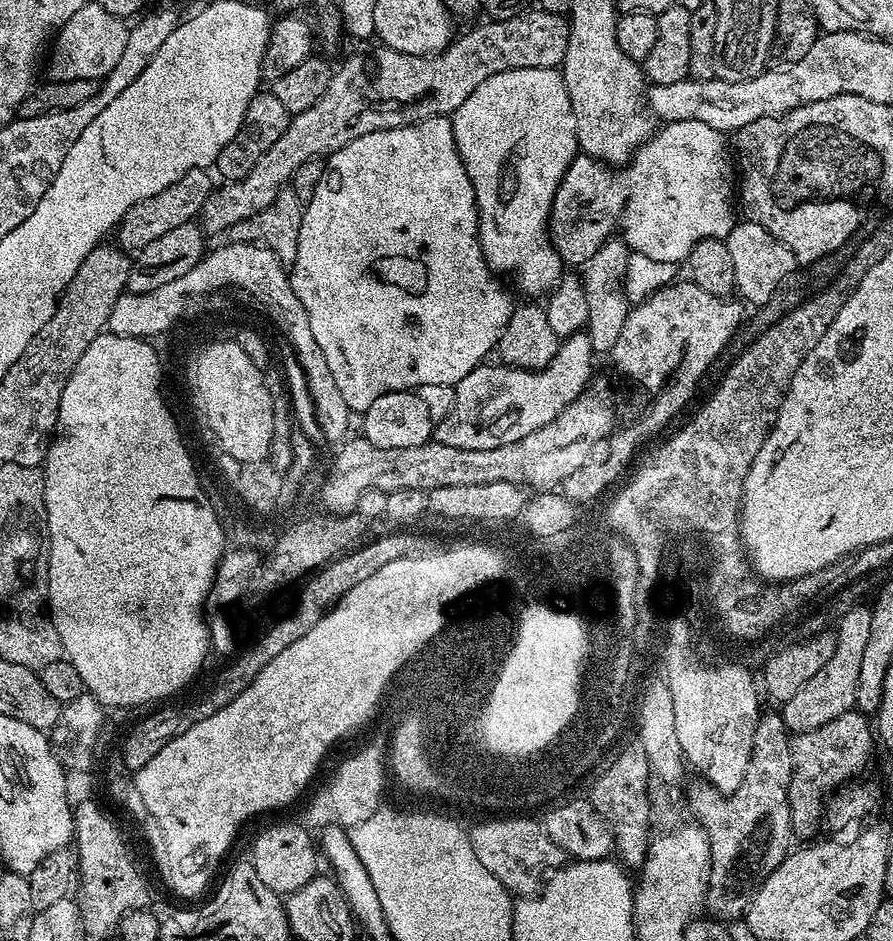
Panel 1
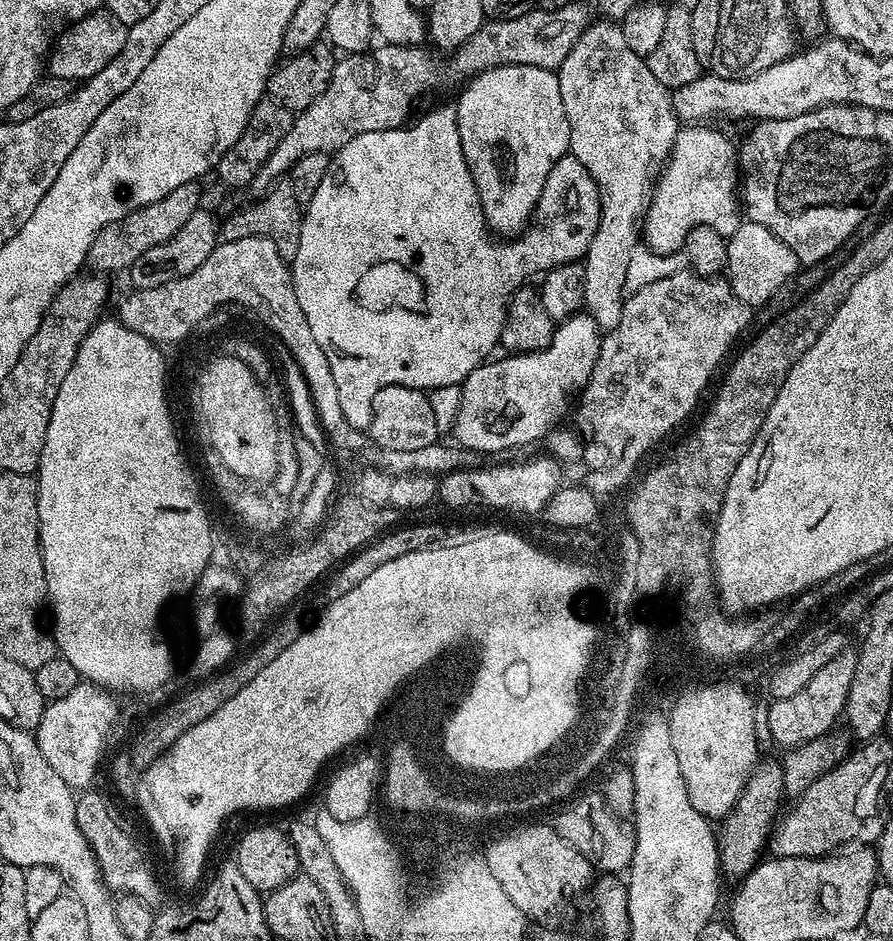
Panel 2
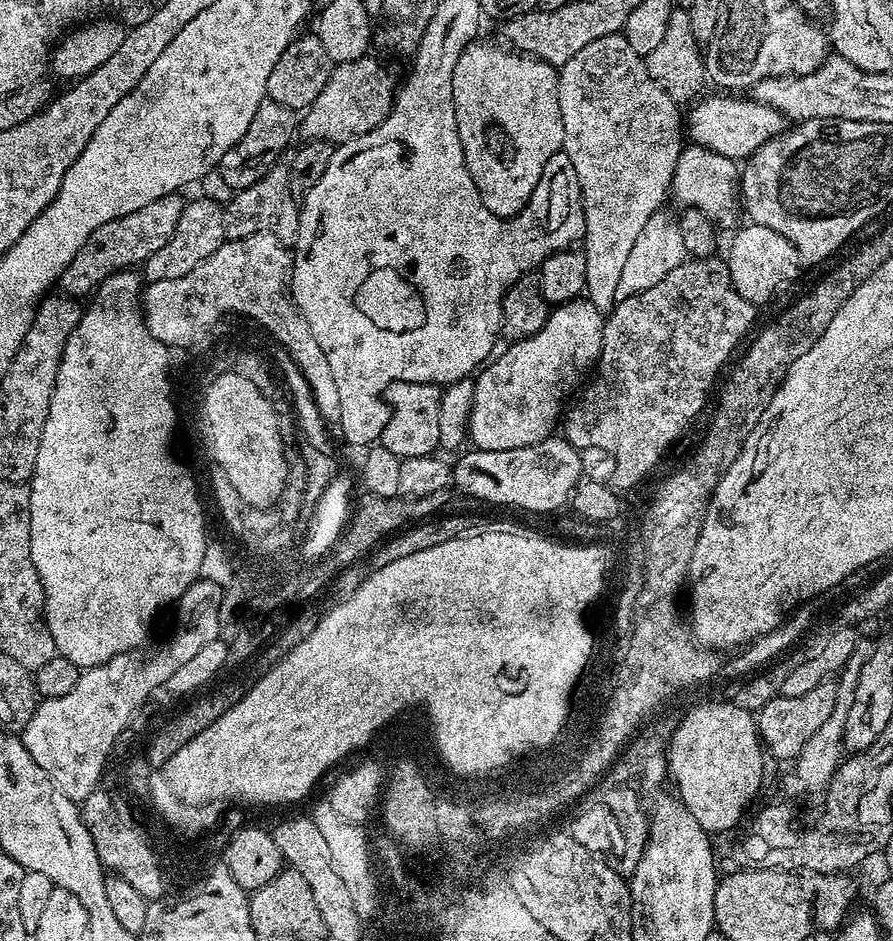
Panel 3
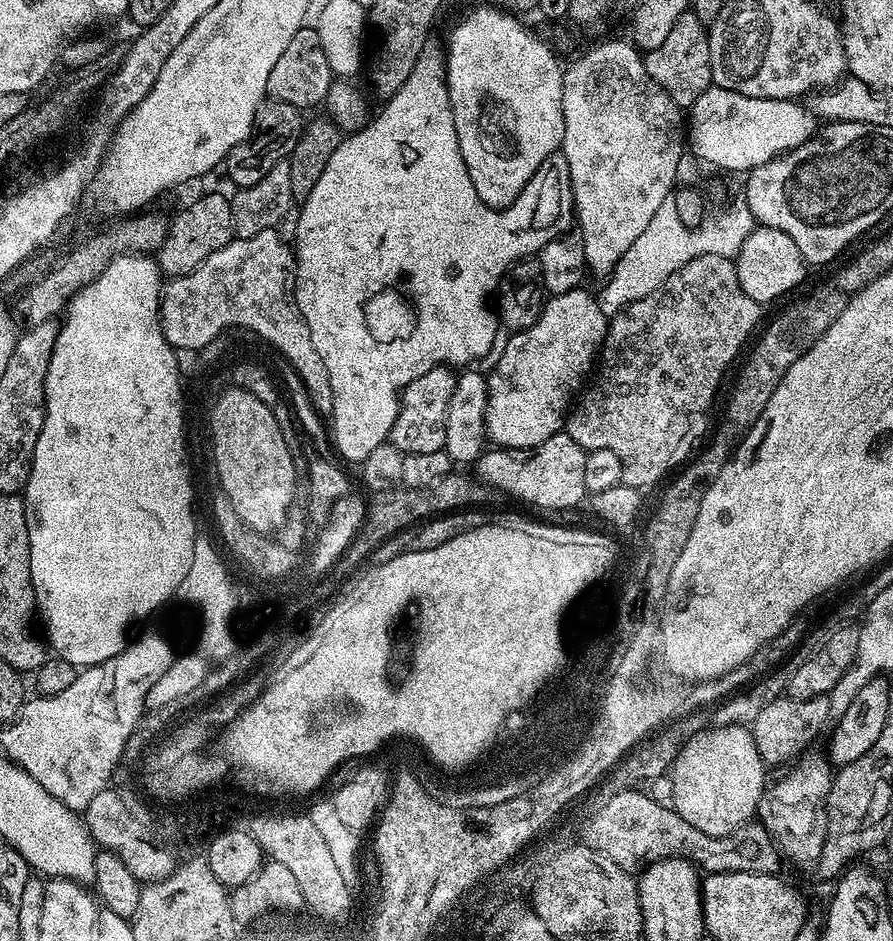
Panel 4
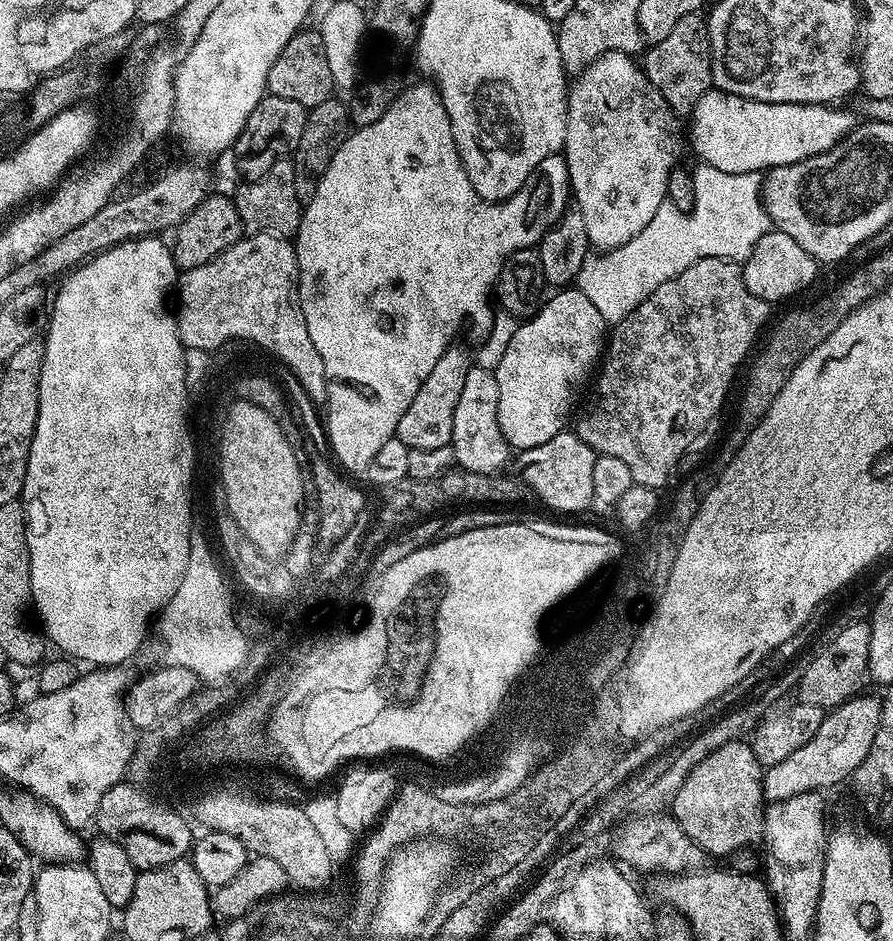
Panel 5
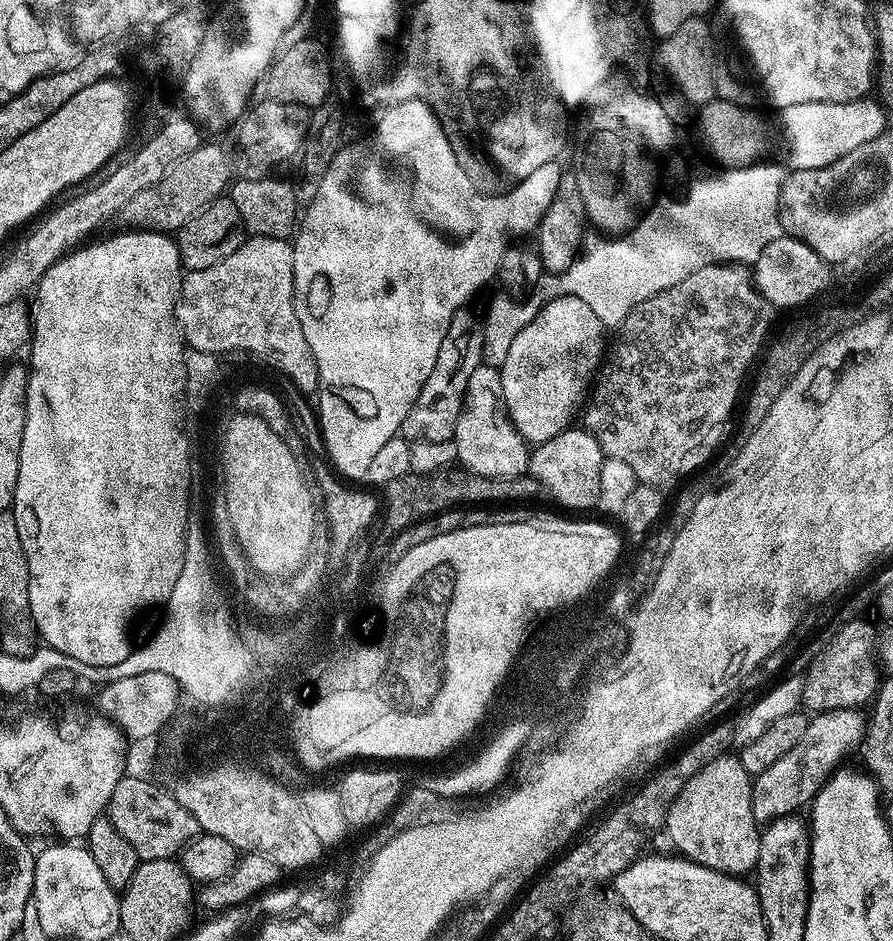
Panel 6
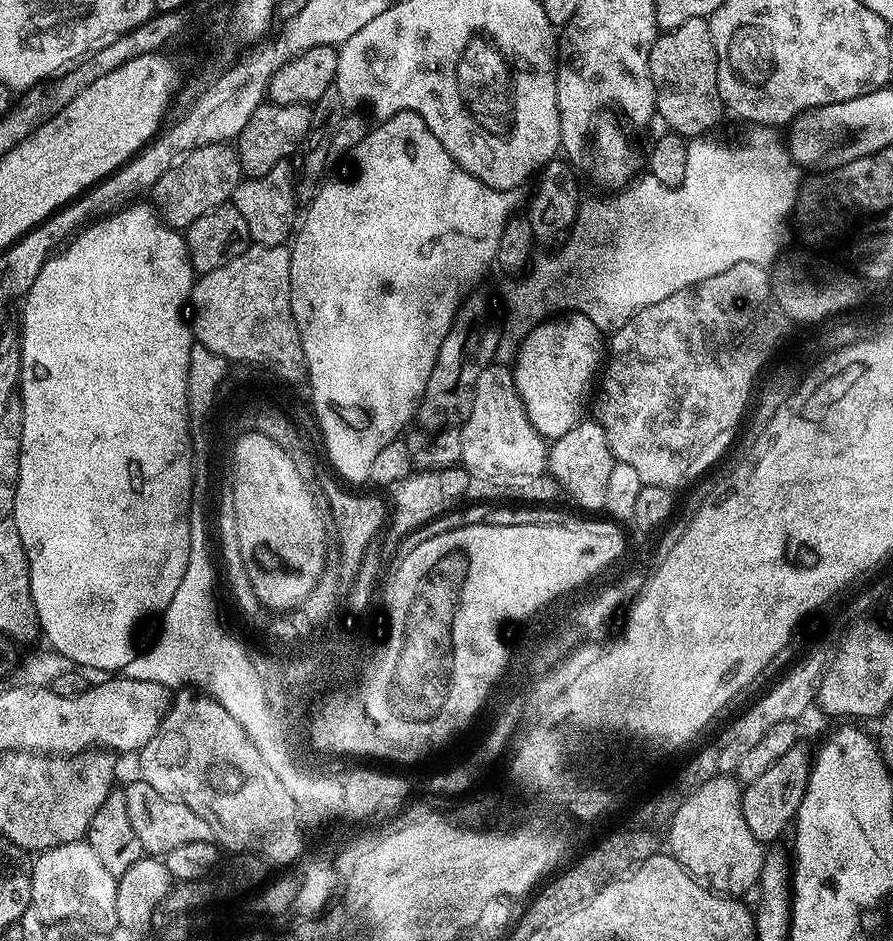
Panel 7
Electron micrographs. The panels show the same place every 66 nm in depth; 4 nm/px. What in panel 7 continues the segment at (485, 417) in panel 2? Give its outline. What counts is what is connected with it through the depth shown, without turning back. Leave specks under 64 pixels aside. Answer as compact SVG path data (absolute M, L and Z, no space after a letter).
M581 312L549 318L528 331L528 337L520 341L514 357L512 377L528 417L540 436L551 442L580 424L585 415L584 400L593 399L598 369L605 360L605 333Z

